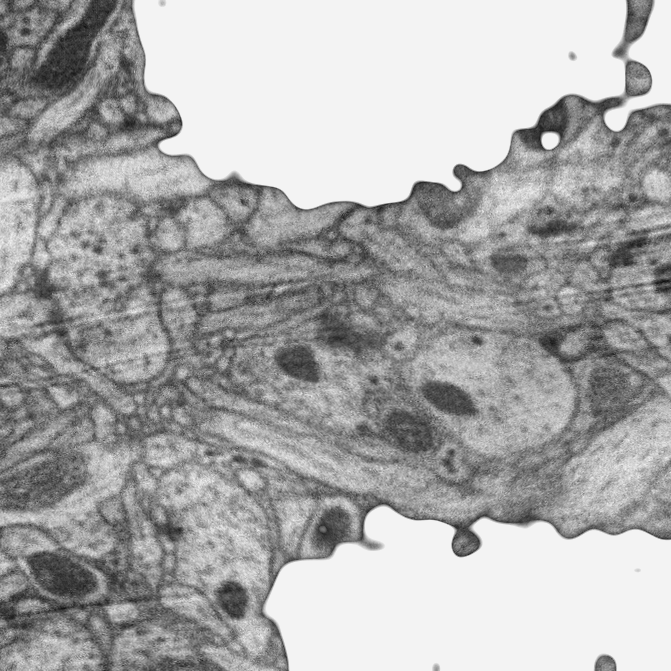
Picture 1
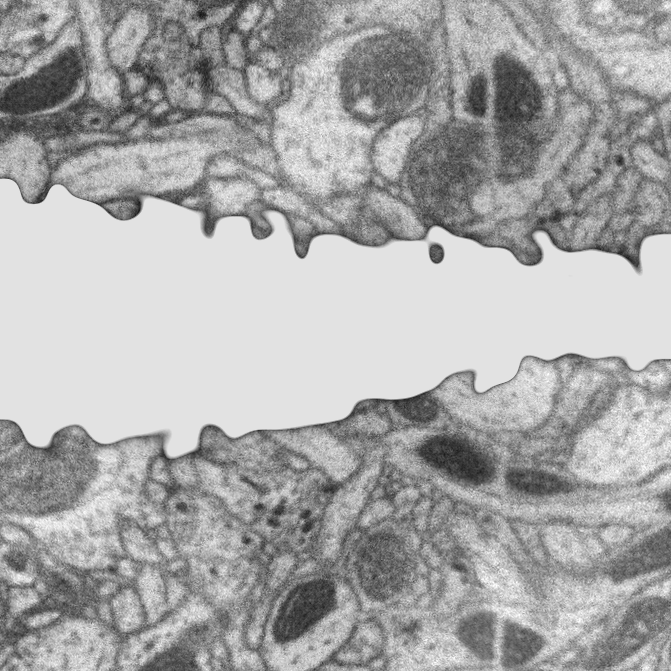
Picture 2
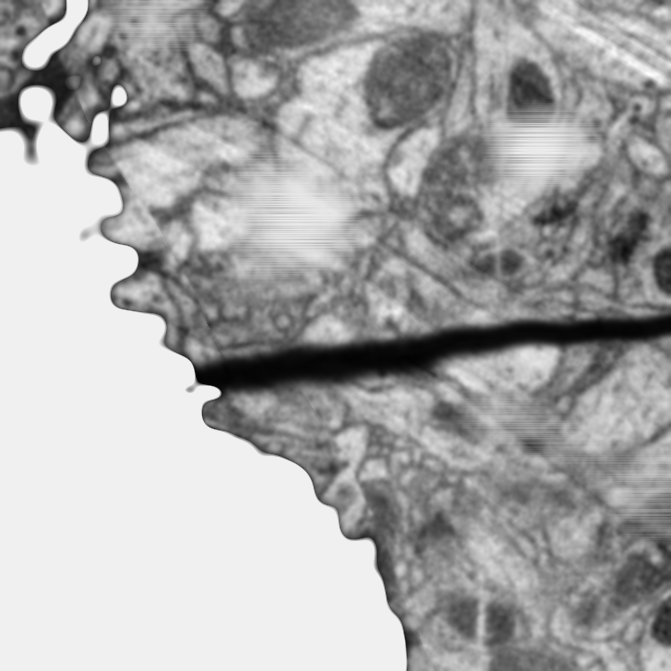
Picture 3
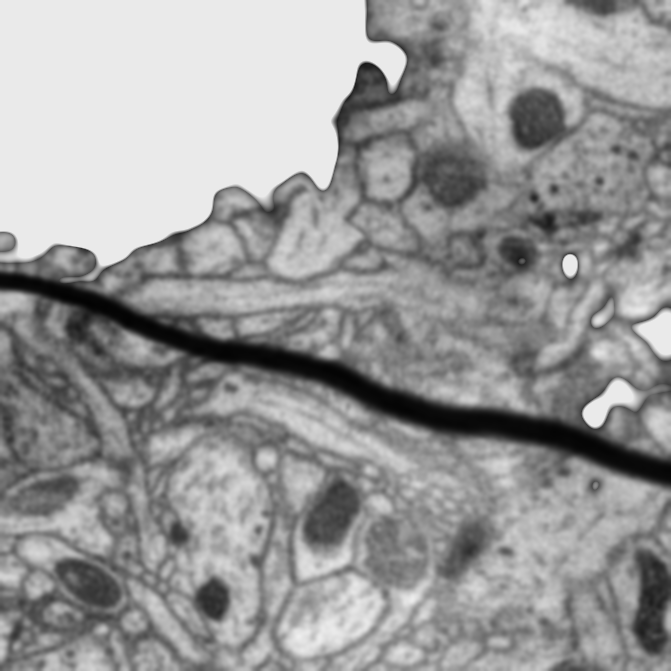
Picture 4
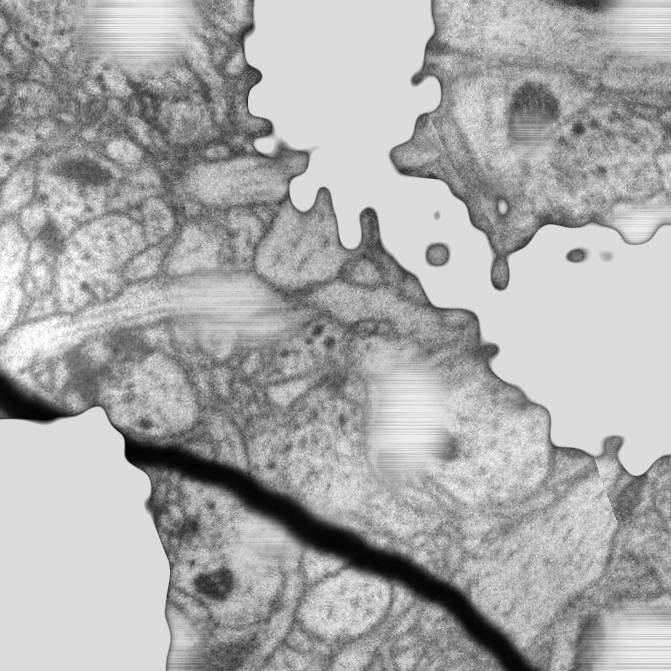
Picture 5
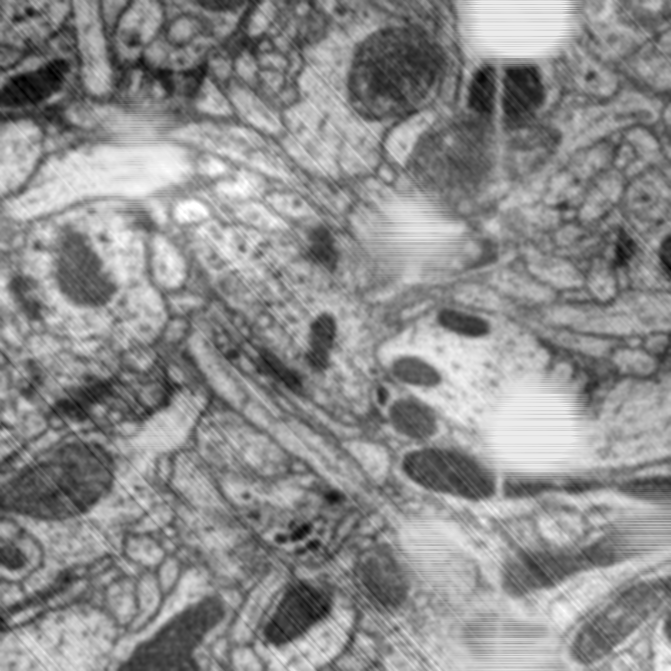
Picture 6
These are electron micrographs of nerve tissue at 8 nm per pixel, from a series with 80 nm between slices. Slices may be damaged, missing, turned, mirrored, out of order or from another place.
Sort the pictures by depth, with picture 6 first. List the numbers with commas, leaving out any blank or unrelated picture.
6, 2, 3, 1, 4, 5

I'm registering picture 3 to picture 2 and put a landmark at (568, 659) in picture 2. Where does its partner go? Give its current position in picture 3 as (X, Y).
(550, 633)

